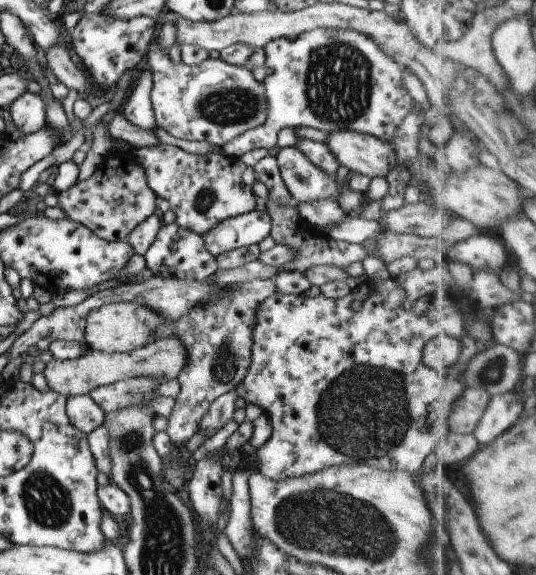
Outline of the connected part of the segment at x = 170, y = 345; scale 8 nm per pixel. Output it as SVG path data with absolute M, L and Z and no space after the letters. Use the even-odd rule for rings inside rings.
M172 336L157 339L141 348L126 353L107 353L88 350L79 358L57 360L52 359L44 369L45 380L50 390L64 397L87 395L103 385L113 384L119 380L127 380L133 376L149 376L161 382L177 378L183 366L187 364L187 348L179 338Z

